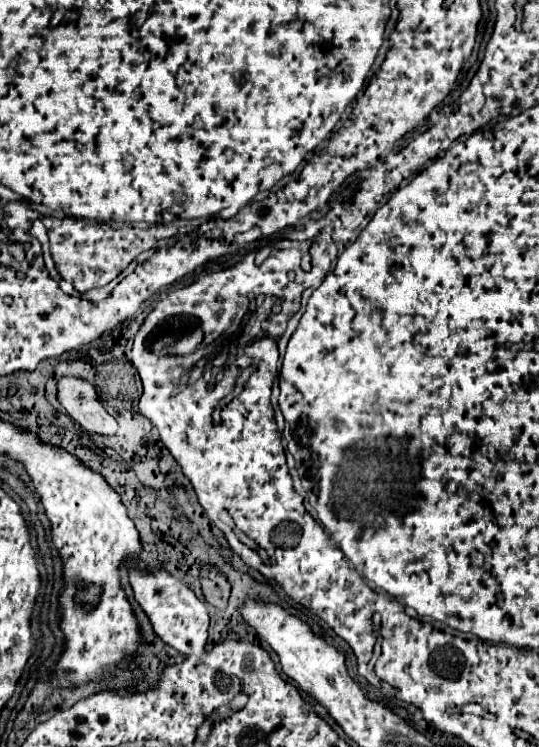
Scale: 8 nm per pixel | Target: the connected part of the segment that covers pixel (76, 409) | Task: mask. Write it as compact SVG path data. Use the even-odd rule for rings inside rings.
M63 377L57 381L57 399L65 411L89 433L115 435L117 421L101 405L95 387L81 377Z

